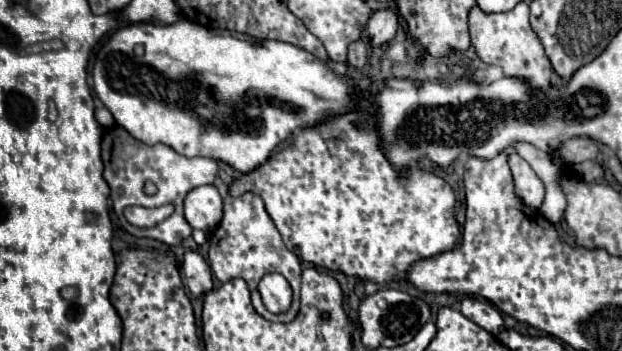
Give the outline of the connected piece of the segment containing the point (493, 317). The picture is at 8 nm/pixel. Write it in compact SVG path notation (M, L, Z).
M465 299L465 301L461 301L461 313L465 317L471 317L471 321L475 321L479 327L483 327L485 331L489 331L493 335L497 335L499 327L503 325L501 313L495 309L495 305L491 305L485 299Z

